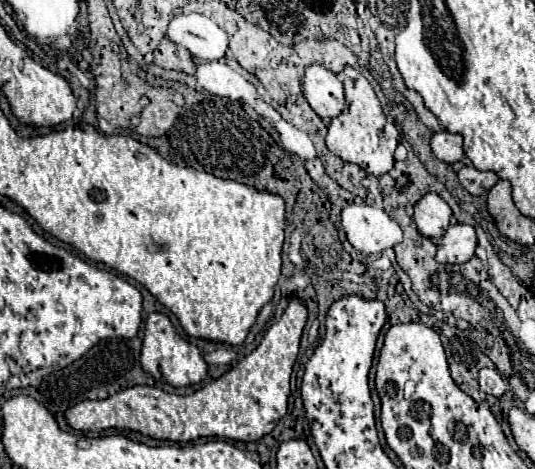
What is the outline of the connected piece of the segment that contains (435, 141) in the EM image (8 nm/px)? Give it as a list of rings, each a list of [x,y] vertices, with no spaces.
[[[451,132],[433,134],[431,148],[439,160],[443,160],[447,164],[455,164],[463,158],[463,136],[451,134]]]

